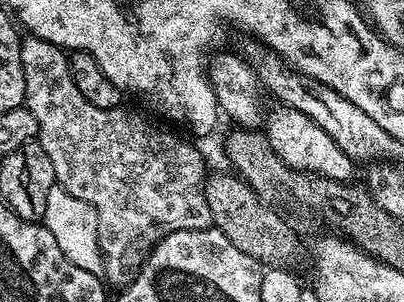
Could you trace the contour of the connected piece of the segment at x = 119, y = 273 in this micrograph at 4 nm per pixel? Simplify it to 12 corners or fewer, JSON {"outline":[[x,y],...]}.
{"outline":[[21,42],[57,185],[96,211],[104,278],[212,226],[191,143],[71,83]]}

